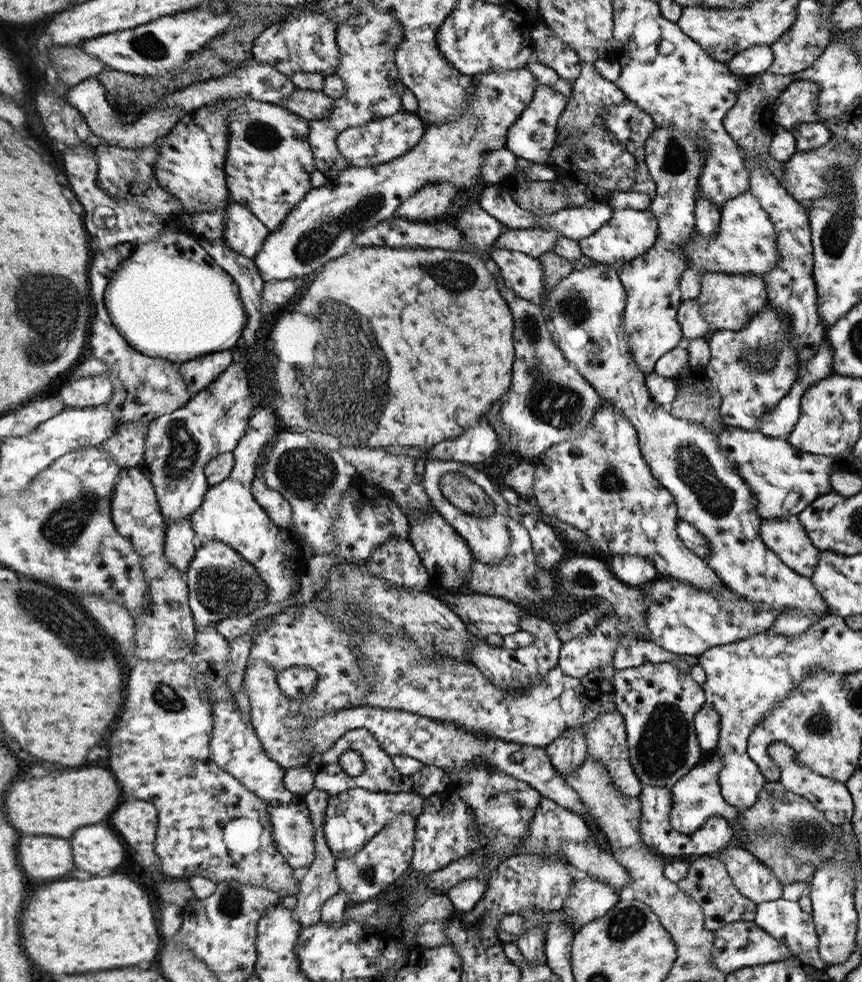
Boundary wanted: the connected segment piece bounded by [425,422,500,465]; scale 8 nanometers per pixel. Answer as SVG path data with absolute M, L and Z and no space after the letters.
M478 422L466 436L460 436L456 440L446 440L442 444L436 444L425 456L425 460L452 460L475 465L490 459L497 451L498 438L496 428L493 425Z

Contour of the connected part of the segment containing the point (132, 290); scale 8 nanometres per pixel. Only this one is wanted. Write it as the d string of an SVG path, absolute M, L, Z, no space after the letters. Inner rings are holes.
M164 231L152 242L140 244L131 250L129 258L114 271L103 294L106 311L122 338L142 354L181 363L212 352L236 350L241 344L242 331L247 323L236 281L196 242L190 234ZM136 270L148 270L146 278L134 276Z

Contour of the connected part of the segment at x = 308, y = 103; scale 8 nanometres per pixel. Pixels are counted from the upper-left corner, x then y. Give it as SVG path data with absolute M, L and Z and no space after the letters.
M296 89L281 102L281 107L305 117L307 121L322 121L333 111L334 99L324 91Z

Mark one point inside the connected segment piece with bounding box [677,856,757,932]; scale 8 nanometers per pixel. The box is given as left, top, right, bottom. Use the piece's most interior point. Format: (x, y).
(708, 882)

